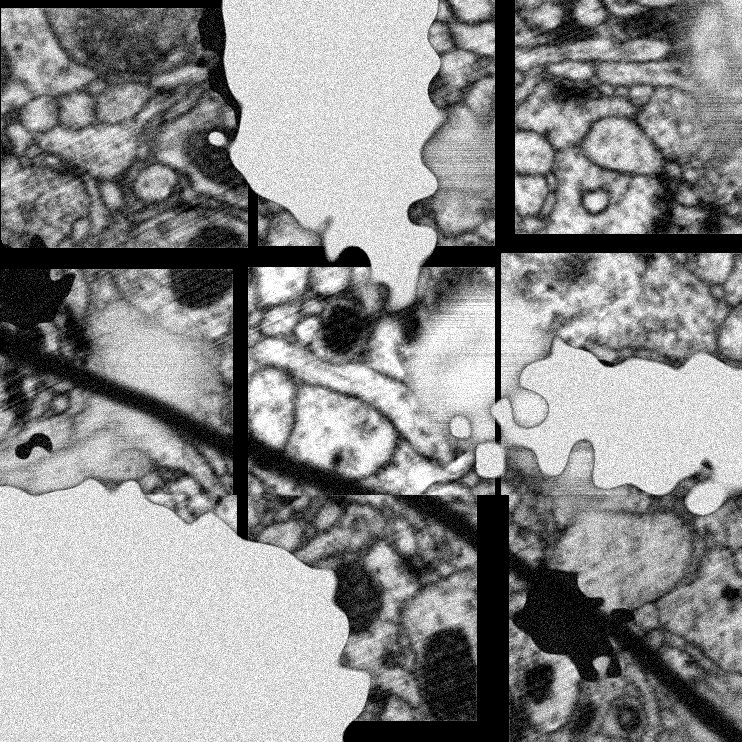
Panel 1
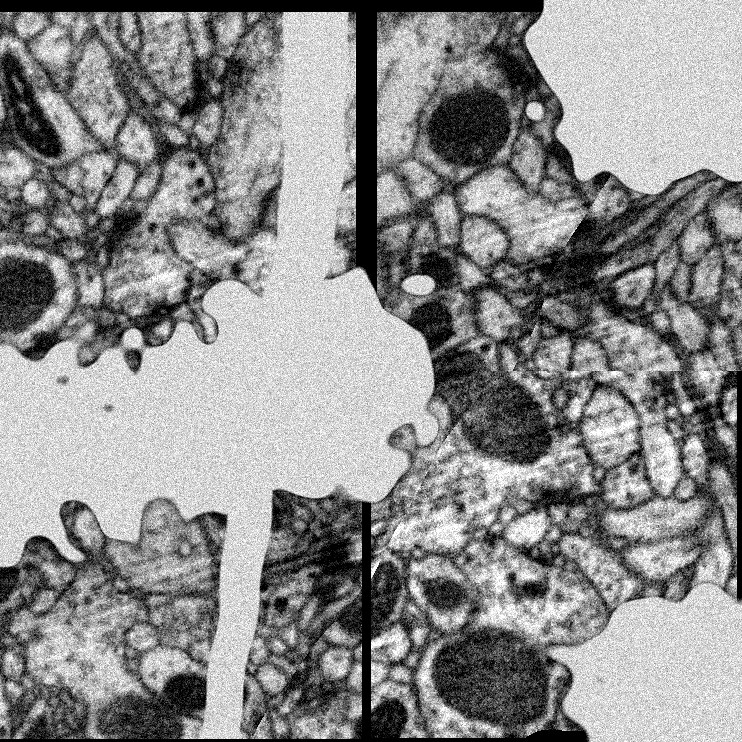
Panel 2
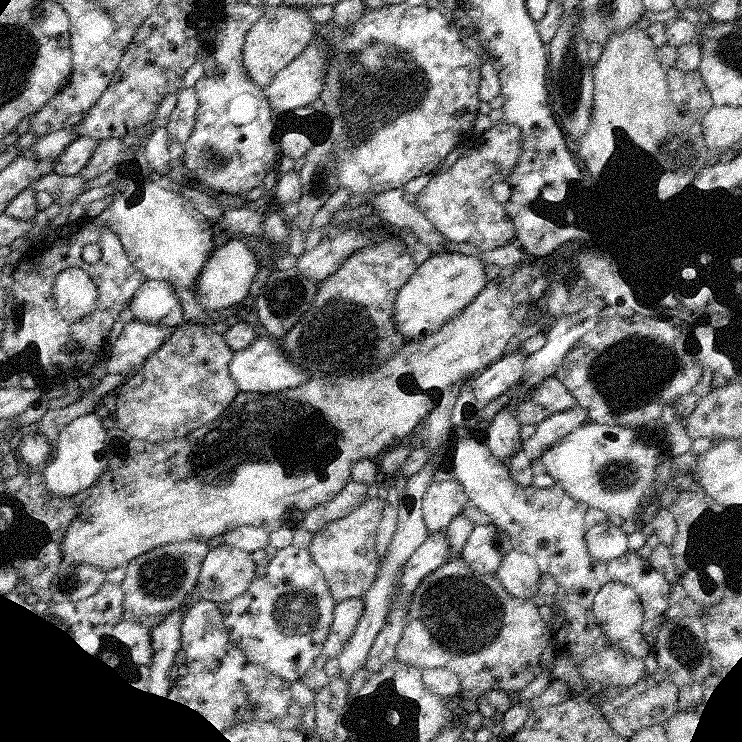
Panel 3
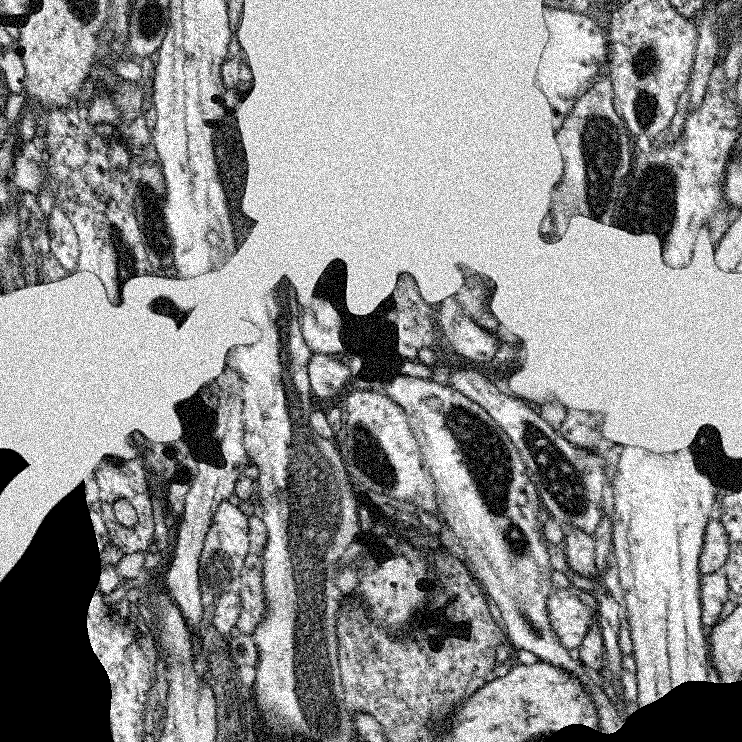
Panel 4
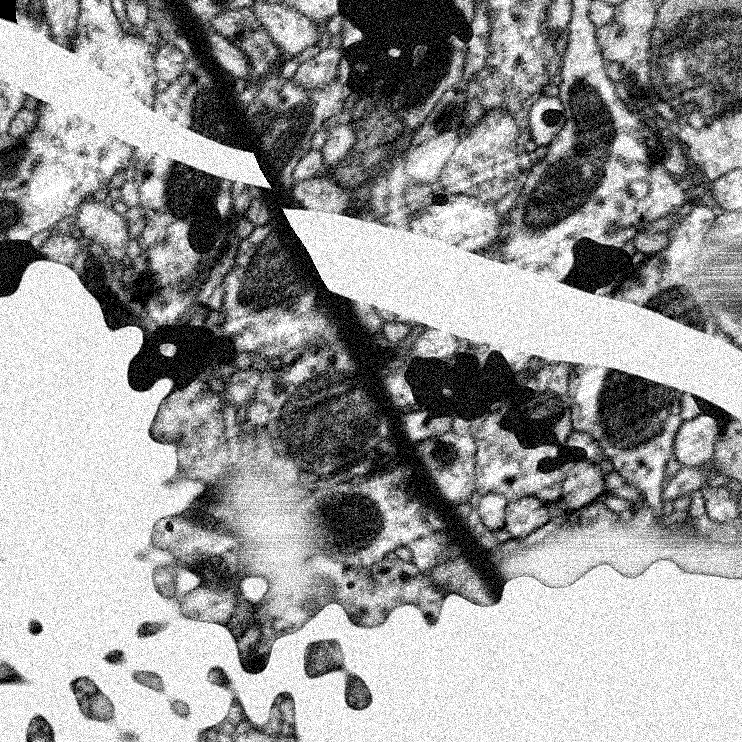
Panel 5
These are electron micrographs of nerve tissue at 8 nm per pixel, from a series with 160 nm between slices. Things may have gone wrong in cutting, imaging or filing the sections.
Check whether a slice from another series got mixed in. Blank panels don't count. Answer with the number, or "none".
4

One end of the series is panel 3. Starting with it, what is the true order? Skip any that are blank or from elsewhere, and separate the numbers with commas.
3, 2, 1, 5

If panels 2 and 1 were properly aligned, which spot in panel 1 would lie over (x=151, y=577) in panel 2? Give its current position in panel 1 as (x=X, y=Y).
(x=683, y=547)

